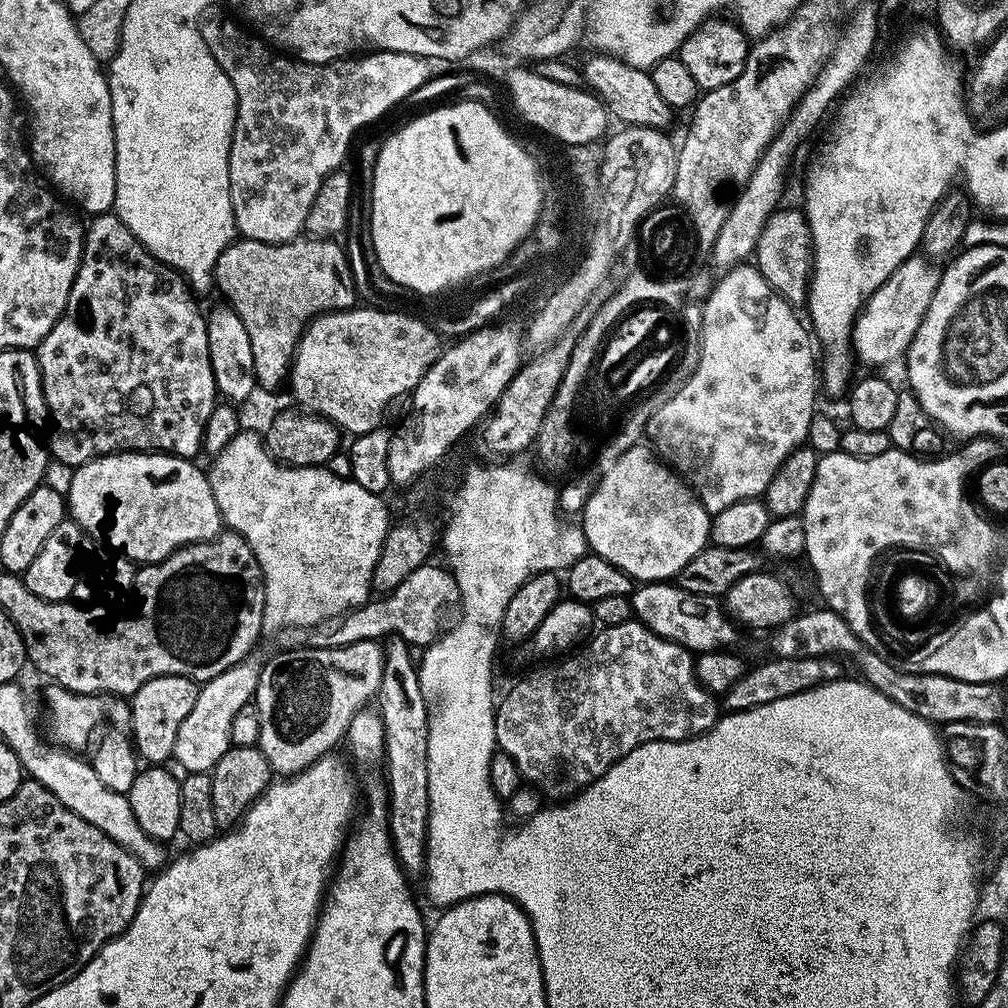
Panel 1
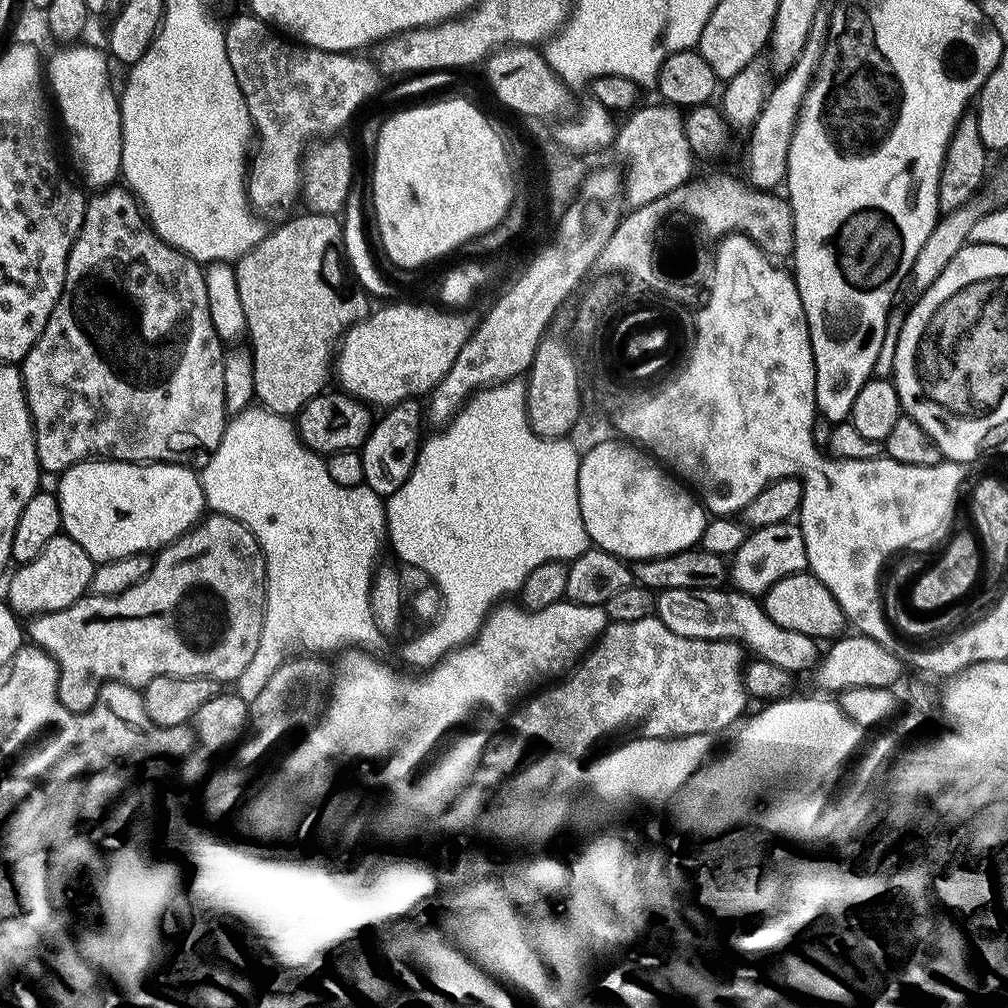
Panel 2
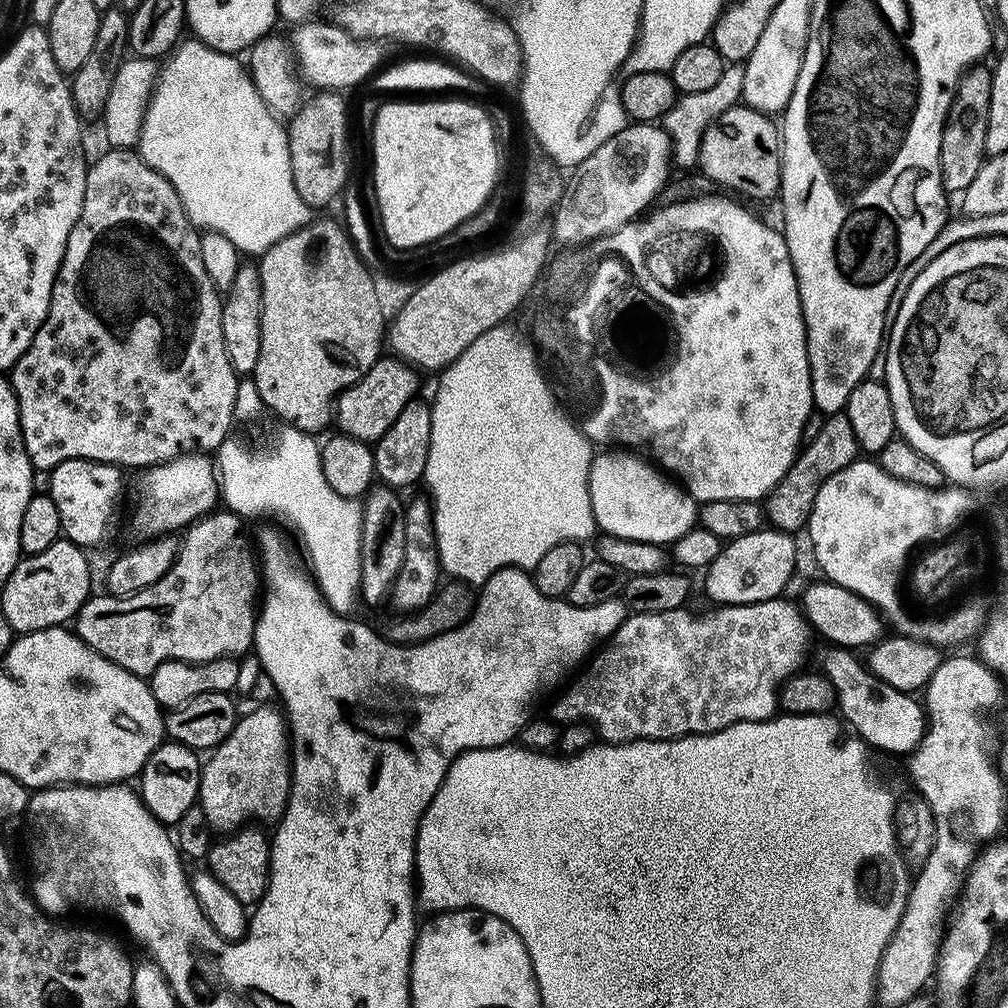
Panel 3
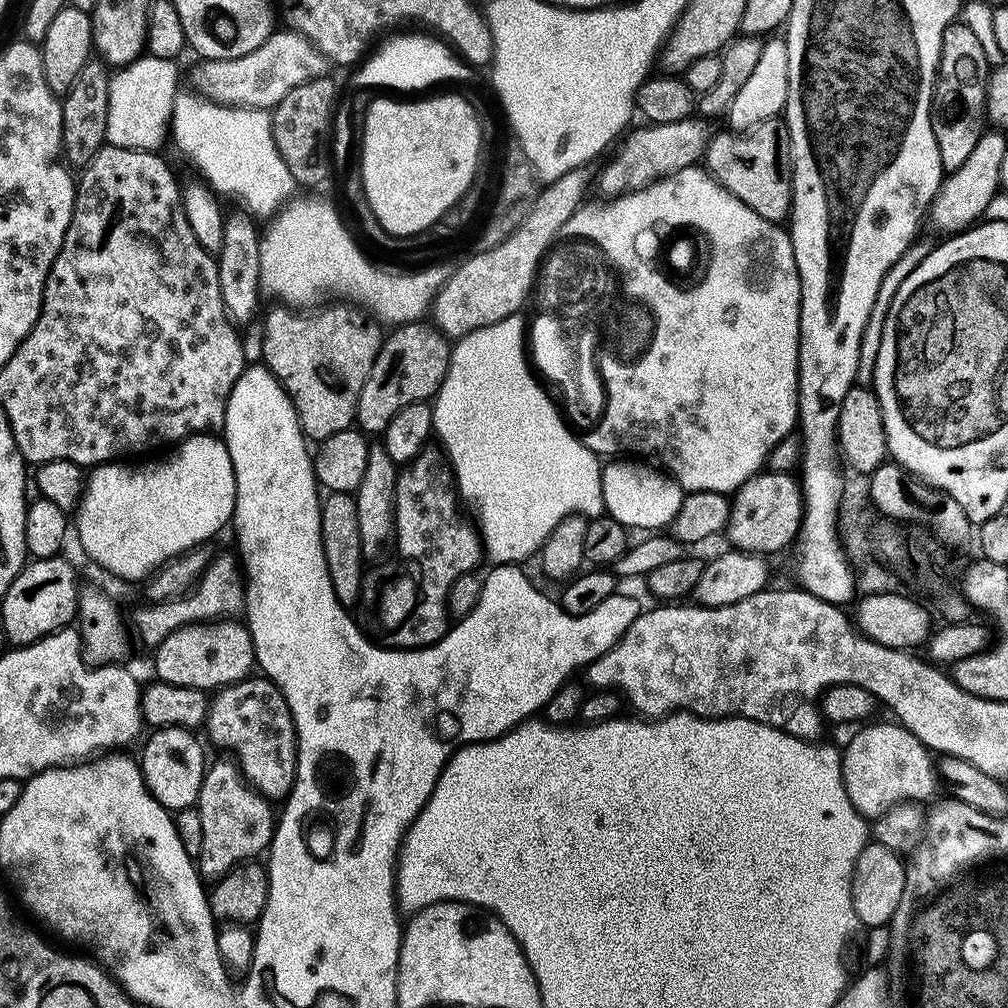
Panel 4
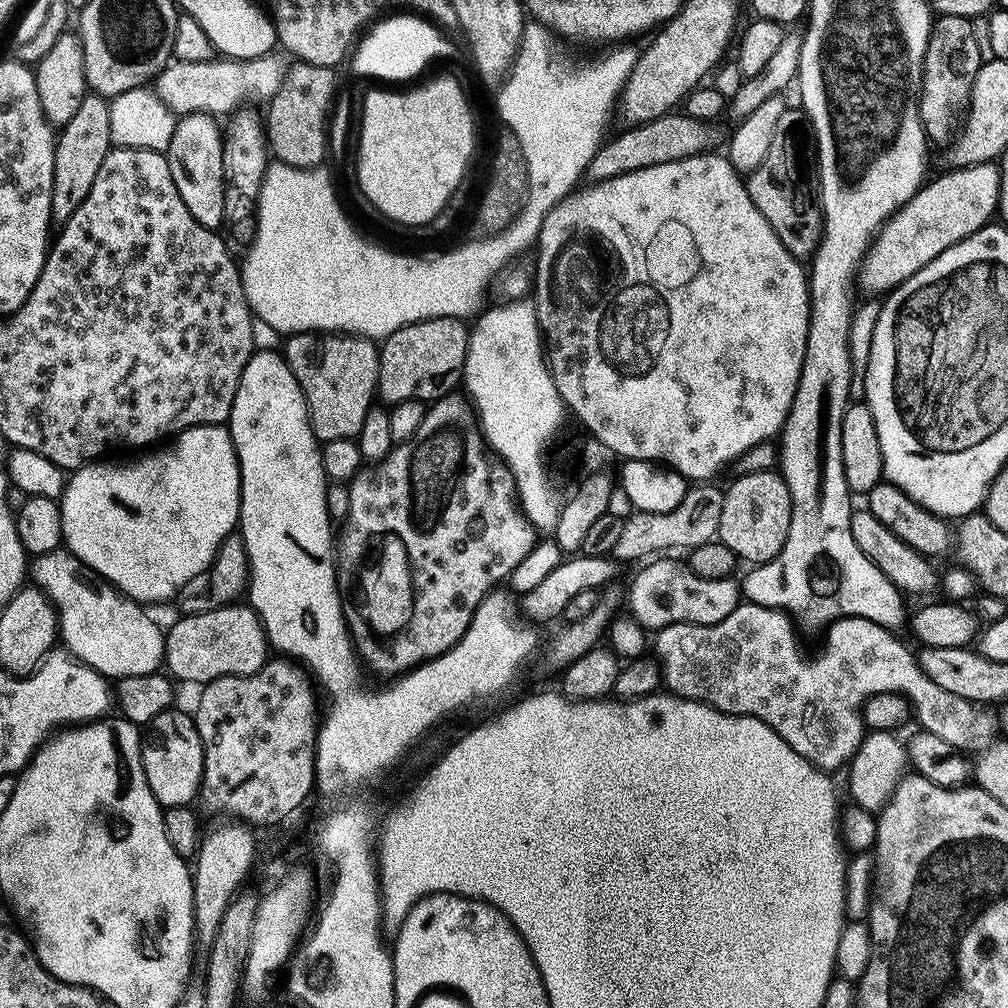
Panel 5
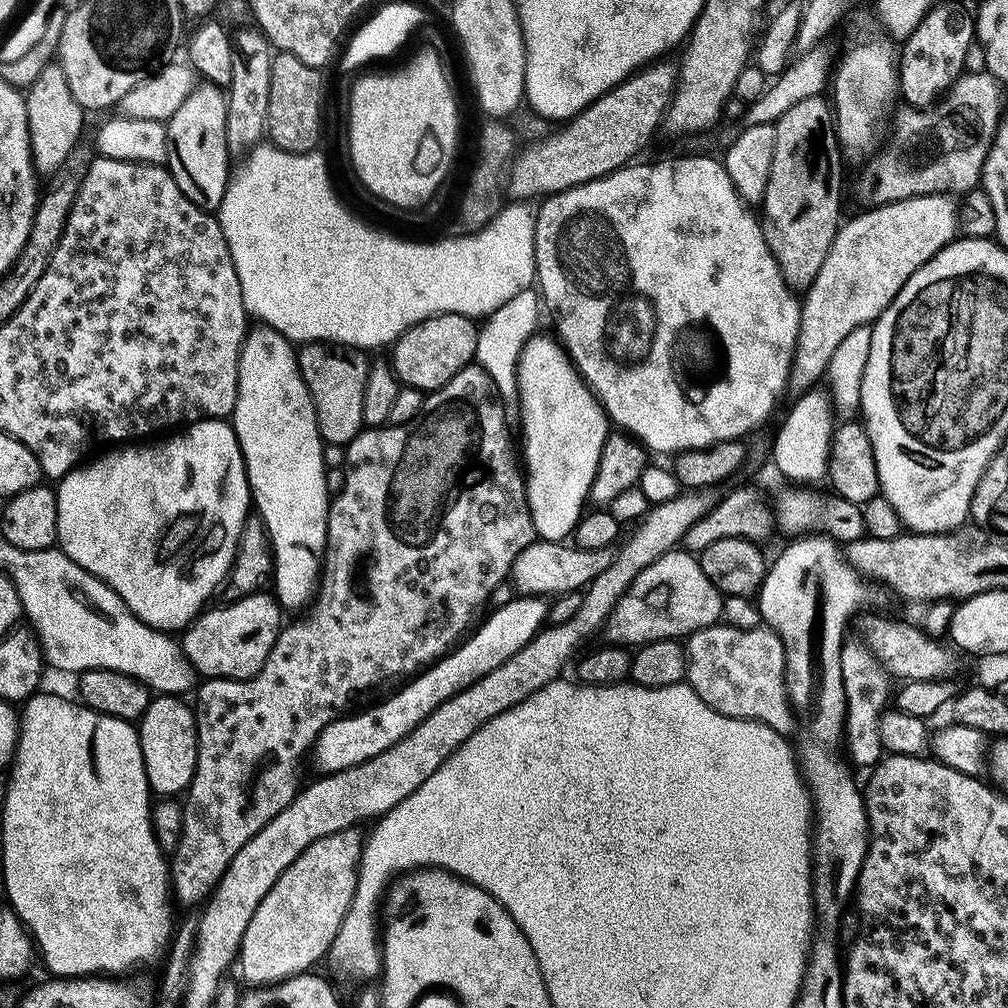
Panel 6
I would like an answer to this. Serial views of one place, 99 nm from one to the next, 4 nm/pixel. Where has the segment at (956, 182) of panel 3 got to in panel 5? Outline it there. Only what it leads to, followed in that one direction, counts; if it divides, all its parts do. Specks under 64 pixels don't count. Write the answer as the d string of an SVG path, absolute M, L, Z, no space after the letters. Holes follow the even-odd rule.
M937 15L926 46L924 81L920 87L920 121L933 145L947 146L956 139L972 107L974 80L981 63L973 21Z

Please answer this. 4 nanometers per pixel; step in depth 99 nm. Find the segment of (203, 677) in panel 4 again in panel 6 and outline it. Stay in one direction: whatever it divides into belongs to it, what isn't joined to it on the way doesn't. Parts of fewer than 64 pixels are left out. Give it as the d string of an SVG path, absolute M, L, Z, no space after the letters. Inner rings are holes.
M263 591L239 597L222 608L207 609L185 627L180 645L199 675L248 680L261 669L282 627L279 601Z

